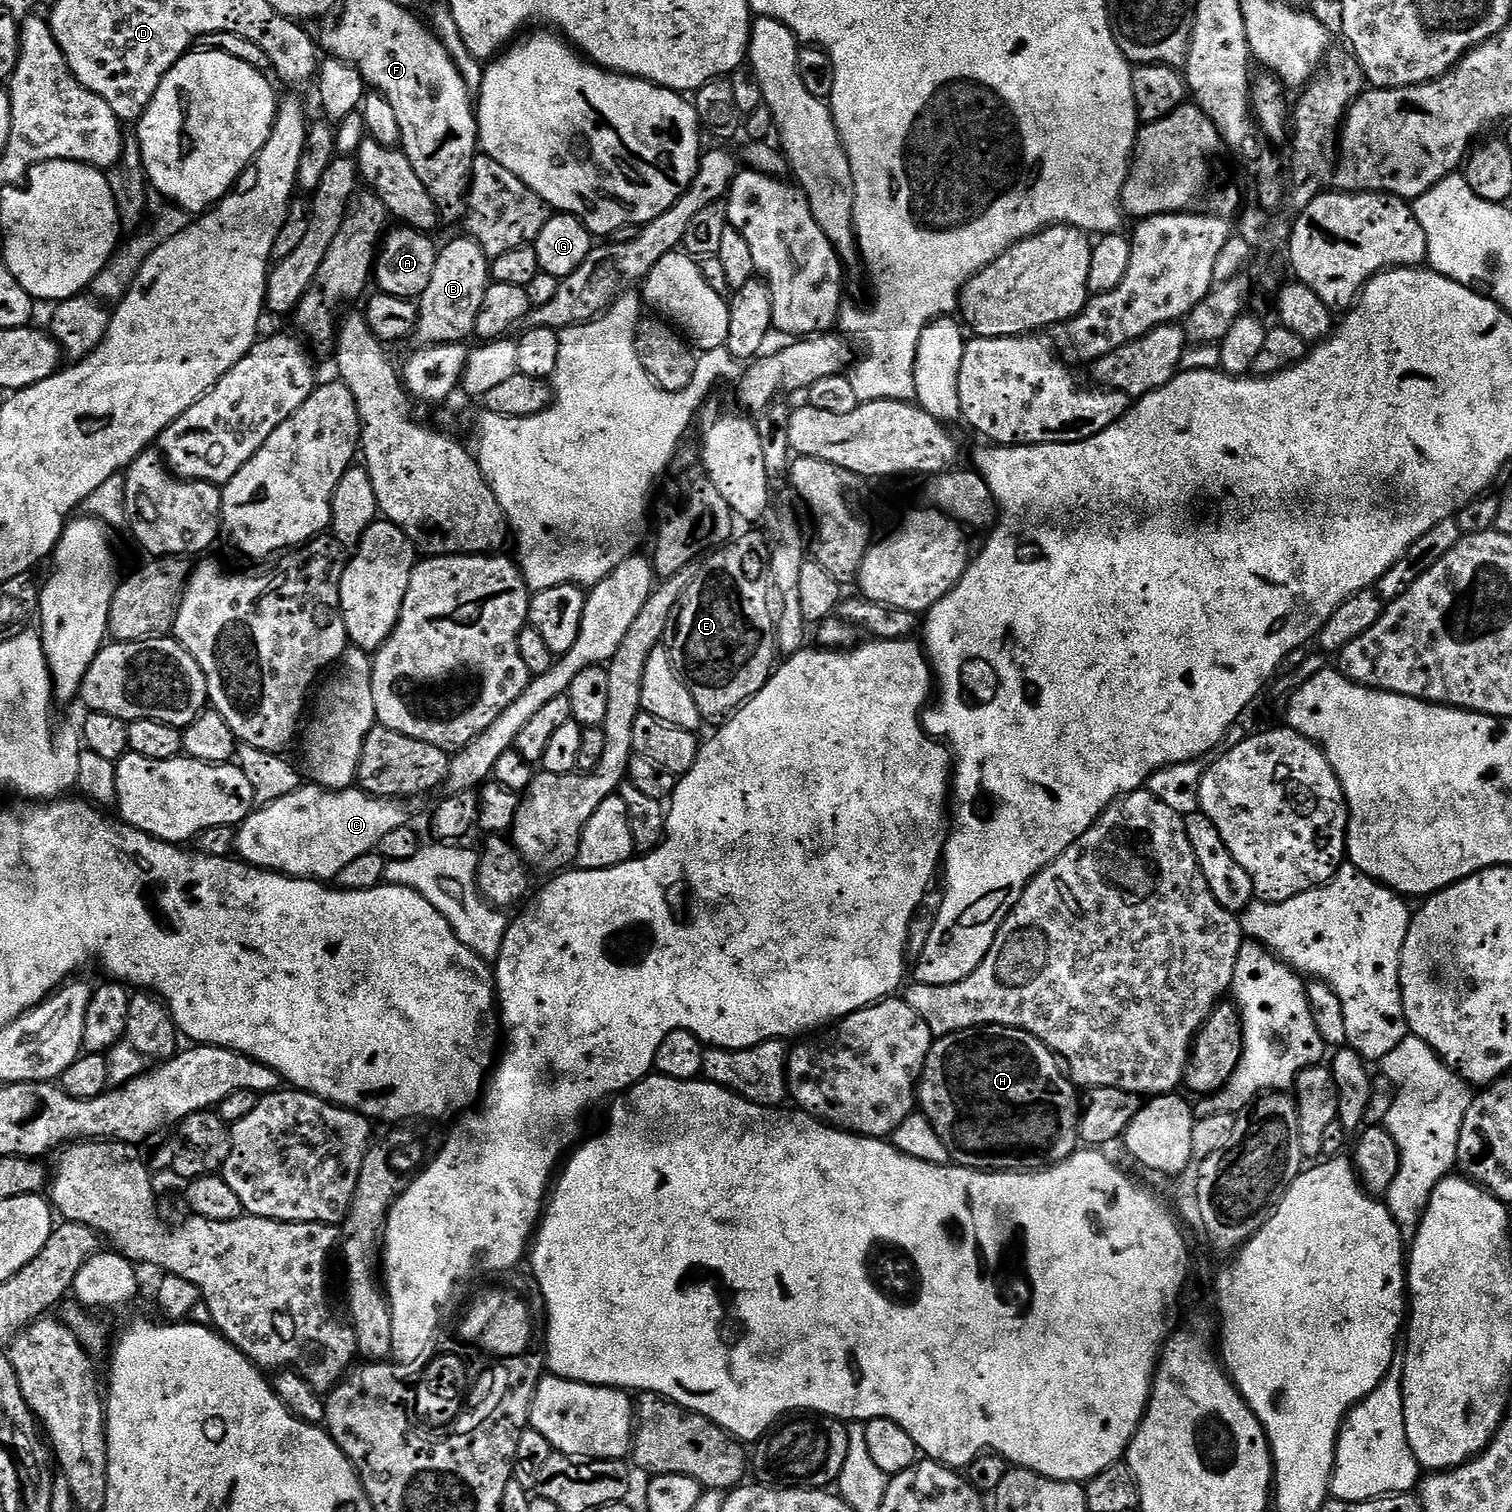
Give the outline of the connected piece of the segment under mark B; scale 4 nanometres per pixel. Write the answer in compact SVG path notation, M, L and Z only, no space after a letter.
M463 238L464 240L452 240L448 245L439 249L436 265L434 266L434 275L430 277L430 286L426 286L426 290L418 297L418 307L420 310L420 320L416 324L414 333L415 339L421 340L421 345L431 346L433 344L458 344L467 341L467 336L471 337L476 331L476 319L478 318L478 310L482 306L482 298L486 294L490 283L490 257L484 253L478 246L478 242L474 242L471 238Z

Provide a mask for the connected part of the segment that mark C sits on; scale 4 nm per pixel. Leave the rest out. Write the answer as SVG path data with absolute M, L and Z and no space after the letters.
M301 786L246 817L234 845L243 863L293 878L332 882L354 858L377 851L388 834L409 823L403 803L395 799L370 796L356 786L343 790L311 787Z

